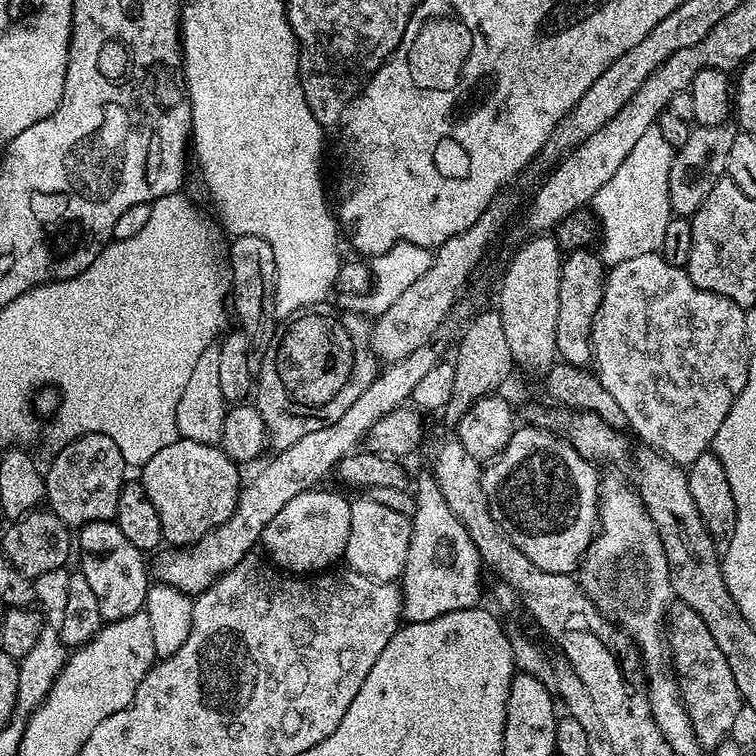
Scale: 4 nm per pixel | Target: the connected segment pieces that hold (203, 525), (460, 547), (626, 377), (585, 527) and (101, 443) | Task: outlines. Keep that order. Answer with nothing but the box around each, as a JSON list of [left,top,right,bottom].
[[138,438,242,545],[398,472,482,624],[591,252,748,466],[482,426,600,576],[44,432,126,526]]

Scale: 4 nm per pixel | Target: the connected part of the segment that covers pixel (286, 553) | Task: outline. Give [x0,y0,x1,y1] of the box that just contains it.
[261,488,351,574]

